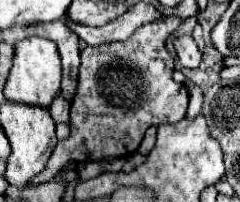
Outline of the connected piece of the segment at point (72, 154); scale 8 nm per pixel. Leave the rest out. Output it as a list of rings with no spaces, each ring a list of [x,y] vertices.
[[[167,16],[165,20],[157,20],[151,24],[145,24],[133,32],[129,40],[123,42],[109,42],[101,46],[85,46],[81,50],[81,68],[79,68],[79,92],[77,98],[71,104],[71,136],[67,140],[57,142],[47,168],[33,180],[33,186],[43,184],[59,172],[59,168],[73,160],[73,162],[87,162],[87,160],[103,160],[103,158],[125,158],[131,156],[149,126],[159,124],[173,124],[185,118],[187,104],[189,104],[189,92],[183,84],[173,82],[171,74],[175,70],[173,56],[167,50],[167,38],[181,20],[177,16]]]

